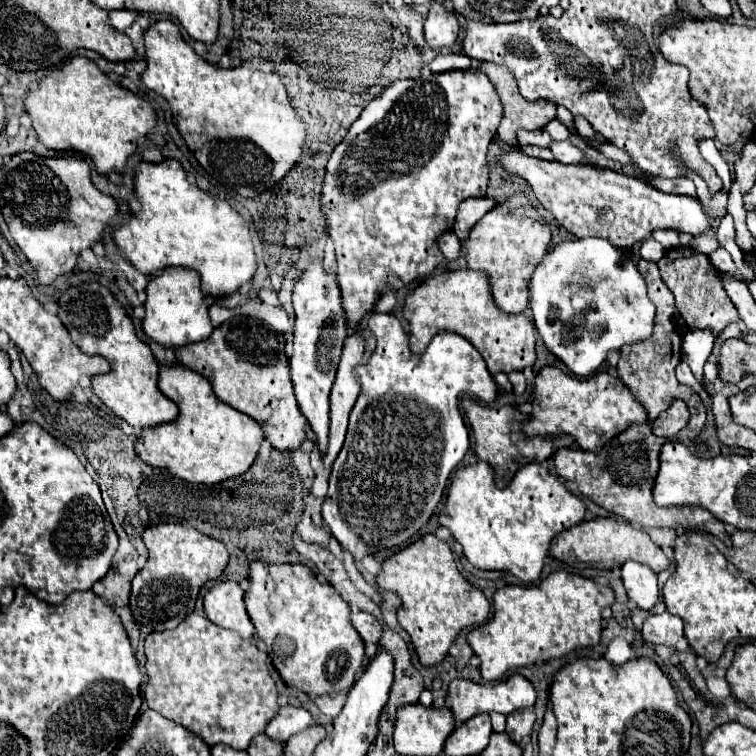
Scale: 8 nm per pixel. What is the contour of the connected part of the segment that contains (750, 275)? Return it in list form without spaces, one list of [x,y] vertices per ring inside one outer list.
[[[727,213],[715,232],[720,246],[724,247],[731,254],[734,263],[742,274],[748,279],[755,279],[754,272],[747,266],[743,253],[735,242],[735,228],[732,215]]]

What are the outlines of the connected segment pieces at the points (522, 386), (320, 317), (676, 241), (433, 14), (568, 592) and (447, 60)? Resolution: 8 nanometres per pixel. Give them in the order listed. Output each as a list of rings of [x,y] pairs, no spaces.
[[[511,372],[508,374],[508,377],[513,386],[513,393],[517,396],[523,395],[526,392],[528,386],[523,372]]]
[[[312,258],[308,268],[304,270],[304,274],[296,280],[294,292],[292,292],[292,302],[294,302],[294,312],[296,312],[294,352],[292,352],[292,358],[290,358],[292,382],[296,382],[294,394],[296,394],[300,412],[306,416],[306,420],[310,422],[310,428],[318,436],[320,452],[326,454],[324,448],[328,446],[328,396],[330,396],[330,388],[332,388],[334,378],[336,378],[336,370],[338,370],[342,348],[344,348],[344,340],[348,336],[348,322],[346,322],[346,316],[344,316],[342,296],[340,296],[340,286],[336,282],[336,274],[330,274],[324,268],[322,258]]]
[[[658,230],[658,232],[652,234],[652,238],[658,240],[664,248],[676,248],[676,246],[680,246],[680,232],[678,230]]]
[[[432,2],[430,14],[424,22],[424,38],[432,48],[450,48],[458,40],[458,20],[454,12],[448,12],[438,2]]]
[[[556,570],[540,582],[540,586],[506,586],[494,594],[494,618],[468,634],[468,642],[474,654],[480,658],[482,678],[488,682],[500,680],[512,668],[524,668],[538,662],[562,658],[568,652],[584,646],[596,646],[602,634],[602,610],[614,604],[614,590],[610,586],[598,586],[594,580]]]
[[[440,54],[436,56],[428,68],[432,72],[446,72],[446,70],[468,70],[470,68],[470,58],[464,54]]]

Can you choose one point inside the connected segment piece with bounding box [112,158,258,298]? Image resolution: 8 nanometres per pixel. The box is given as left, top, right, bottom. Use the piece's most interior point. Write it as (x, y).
(179, 225)

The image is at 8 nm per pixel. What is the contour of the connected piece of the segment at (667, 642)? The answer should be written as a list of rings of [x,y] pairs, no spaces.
[[[670,612],[654,614],[654,616],[646,618],[642,636],[648,646],[664,644],[664,646],[674,648],[676,642],[684,636],[684,622],[682,622],[682,618],[672,616]]]

